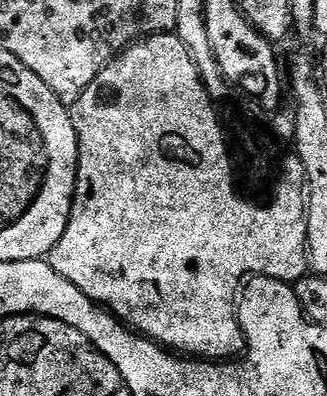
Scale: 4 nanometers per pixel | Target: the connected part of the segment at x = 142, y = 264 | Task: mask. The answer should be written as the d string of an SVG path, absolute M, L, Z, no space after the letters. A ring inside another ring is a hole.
M177 35L147 36L145 40L130 45L126 51L115 56L100 70L98 77L87 86L84 94L80 94L80 98L72 106L70 117L78 135L78 181L74 187L74 205L70 211L68 226L60 242L56 242L56 246L50 251L48 263L52 266L52 270L56 270L56 274L60 274L60 278L68 278L72 286L79 288L95 304L117 316L125 327L145 336L148 340L153 340L155 344L190 358L201 358L206 362L230 362L241 357L246 351L246 335L243 334L236 315L236 289L240 282L255 276L271 276L274 280L297 282L307 275L306 175L300 160L290 161L281 195L278 195L274 207L269 207L267 213L252 210L248 203L238 200L237 194L231 192L229 169L222 139L215 123L215 115L215 101L210 99L189 50ZM149 196L152 207L166 212L166 220L170 223L170 240L161 240L158 236L152 237L151 240L138 240L138 231L142 228L142 207L145 206Z

